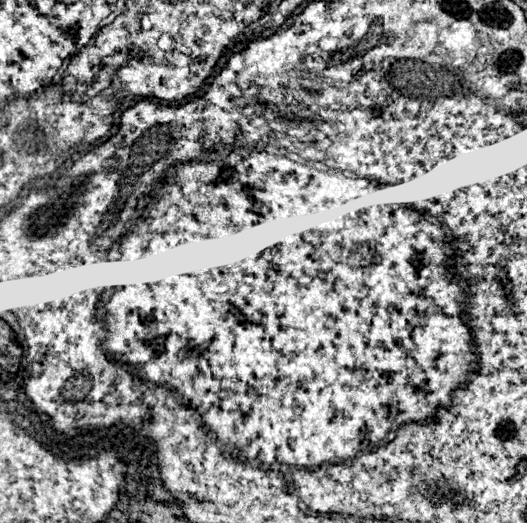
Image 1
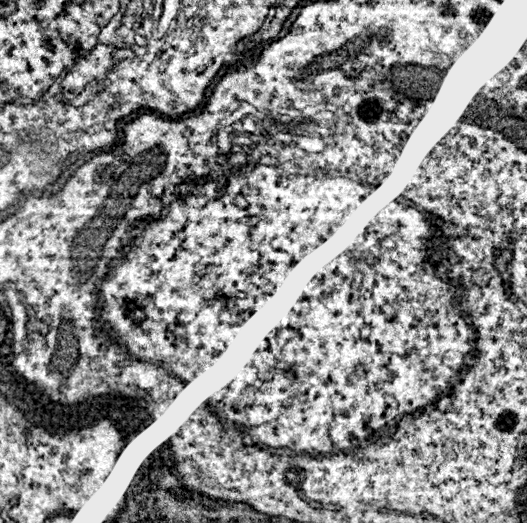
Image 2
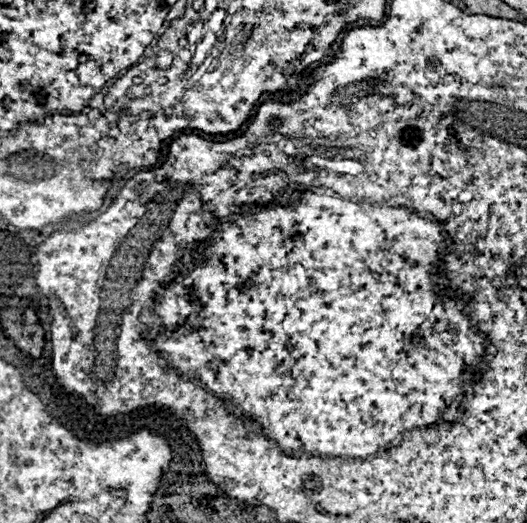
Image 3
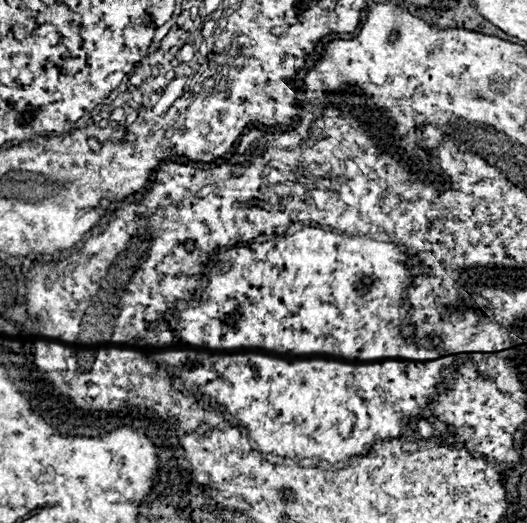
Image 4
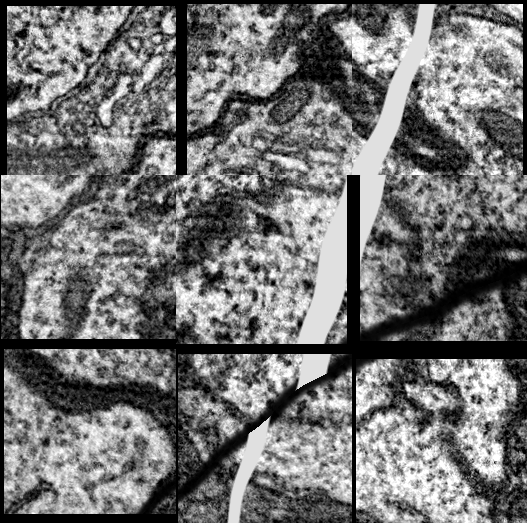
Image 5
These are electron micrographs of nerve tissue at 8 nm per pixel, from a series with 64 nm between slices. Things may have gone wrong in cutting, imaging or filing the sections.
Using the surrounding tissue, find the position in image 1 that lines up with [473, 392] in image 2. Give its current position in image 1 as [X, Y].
[468, 398]

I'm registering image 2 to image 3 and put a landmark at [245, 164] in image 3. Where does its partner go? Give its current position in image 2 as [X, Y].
[205, 145]

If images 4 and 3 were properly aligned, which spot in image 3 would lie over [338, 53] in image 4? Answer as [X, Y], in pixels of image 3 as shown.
[367, 43]

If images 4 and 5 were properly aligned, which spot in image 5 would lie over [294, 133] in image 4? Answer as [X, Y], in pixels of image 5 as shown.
[276, 98]

